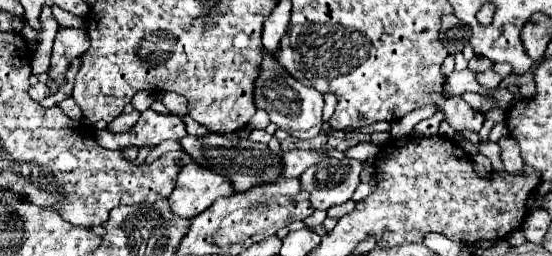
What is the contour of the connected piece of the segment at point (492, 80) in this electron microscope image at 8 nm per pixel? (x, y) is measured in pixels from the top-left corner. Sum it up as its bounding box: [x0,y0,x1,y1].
[476,70,502,88]

